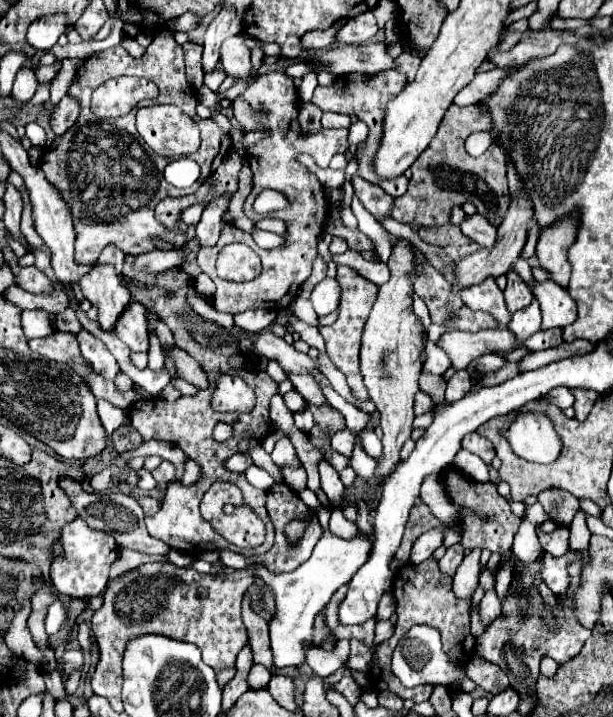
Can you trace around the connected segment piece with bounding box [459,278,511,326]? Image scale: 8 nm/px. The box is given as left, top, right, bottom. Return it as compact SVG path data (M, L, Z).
M487 278L481 284L473 284L469 288L461 288L459 296L469 308L489 312L493 318L501 322L501 326L507 326L507 322L511 320L511 314L505 306L503 292L495 284L495 278Z

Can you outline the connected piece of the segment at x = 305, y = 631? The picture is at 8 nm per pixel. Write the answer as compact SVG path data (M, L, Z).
M319 512L319 522L323 528L323 536L315 544L315 550L311 558L301 564L297 570L287 574L271 574L265 567L257 568L257 577L275 592L277 610L275 616L269 622L270 648L273 652L273 668L287 668L287 666L299 666L305 664L305 652L303 652L303 640L311 640L313 634L313 618L315 614L327 606L331 596L335 594L335 586L341 588L347 584L357 568L361 568L373 548L373 536L357 534L351 540L339 538L329 532L329 512Z

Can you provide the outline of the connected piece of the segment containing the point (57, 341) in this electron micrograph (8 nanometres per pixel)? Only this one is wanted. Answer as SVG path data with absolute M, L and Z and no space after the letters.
M55 330L47 338L29 340L29 346L33 352L41 354L43 358L49 358L55 362L67 362L67 364L71 364L71 368L75 372L79 372L81 376L85 374L85 362L79 352L79 344L77 344L75 334L65 334L65 332Z

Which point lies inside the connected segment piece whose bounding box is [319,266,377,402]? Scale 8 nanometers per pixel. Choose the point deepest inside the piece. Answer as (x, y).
(343, 338)

